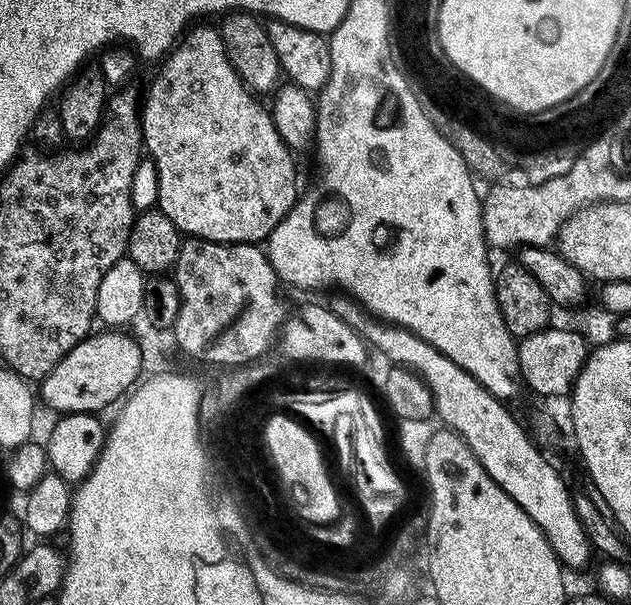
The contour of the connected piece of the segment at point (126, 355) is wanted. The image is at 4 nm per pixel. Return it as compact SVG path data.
M106 328L101 332L103 334L91 333L83 342L76 344L76 348L72 348L72 352L68 352L64 356L64 360L60 360L60 364L56 364L56 368L52 368L52 372L48 372L48 376L41 379L41 401L59 415L97 415L105 406L112 405L114 401L117 403L139 381L138 373L143 373L144 367L141 362L141 350L133 337L129 333L119 332L114 328Z

